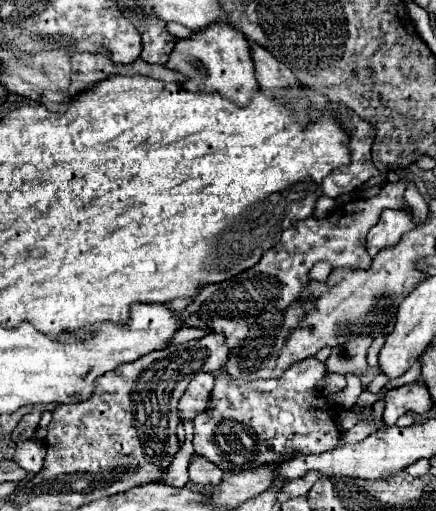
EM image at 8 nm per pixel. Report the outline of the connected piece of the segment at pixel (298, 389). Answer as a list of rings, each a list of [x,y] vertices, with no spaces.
[[[308,356],[306,360],[300,360],[296,364],[290,364],[288,370],[284,370],[284,374],[280,378],[270,378],[270,380],[252,380],[252,382],[242,382],[238,384],[238,380],[234,376],[230,376],[228,372],[220,372],[216,376],[216,382],[214,382],[214,390],[212,390],[212,408],[202,412],[200,416],[196,416],[194,420],[194,452],[198,456],[204,456],[208,458],[210,462],[214,462],[218,468],[222,468],[224,474],[228,472],[244,472],[244,470],[250,470],[250,468],[256,468],[260,464],[270,464],[270,462],[276,462],[276,460],[288,460],[296,454],[316,454],[316,452],[324,452],[324,450],[330,450],[334,448],[338,442],[340,442],[340,430],[336,426],[336,410],[332,406],[328,406],[326,398],[320,394],[320,390],[316,388],[316,384],[326,376],[326,362],[320,362],[316,356]]]

